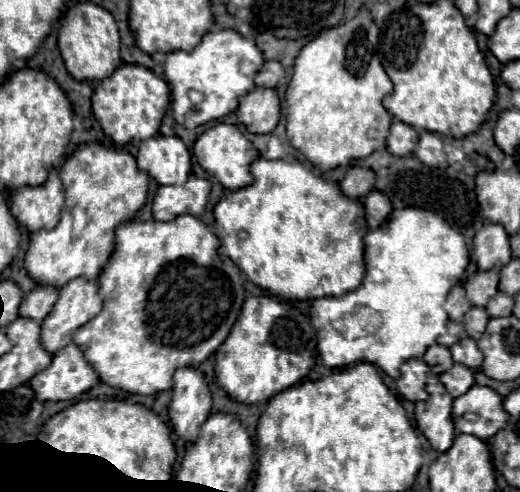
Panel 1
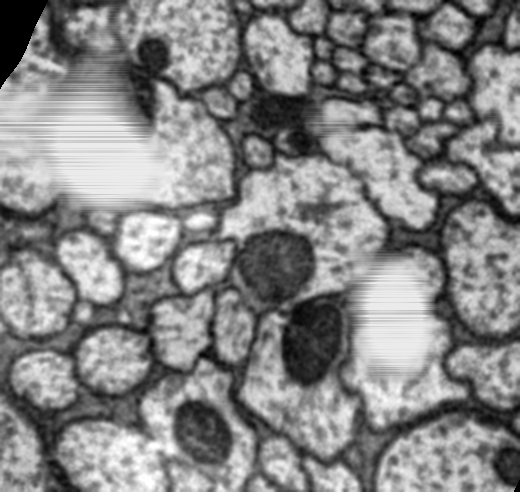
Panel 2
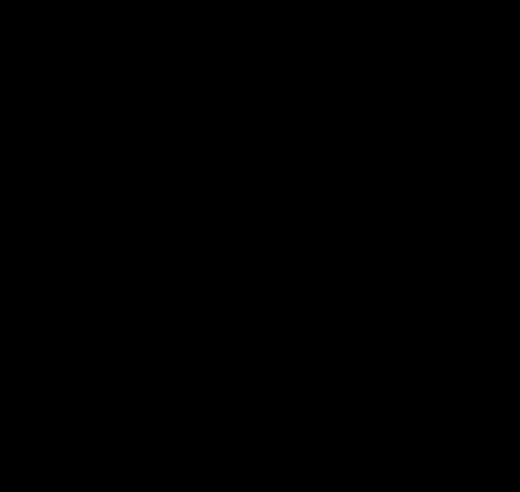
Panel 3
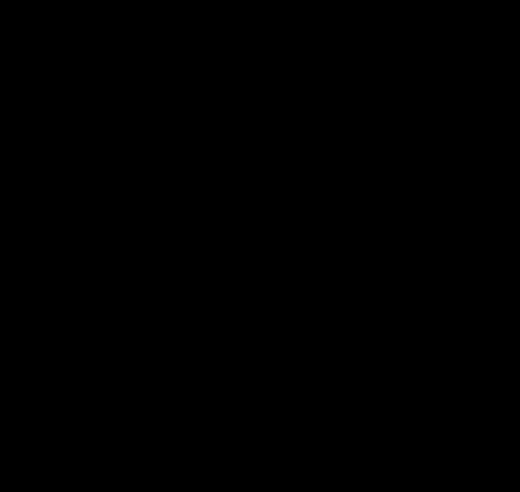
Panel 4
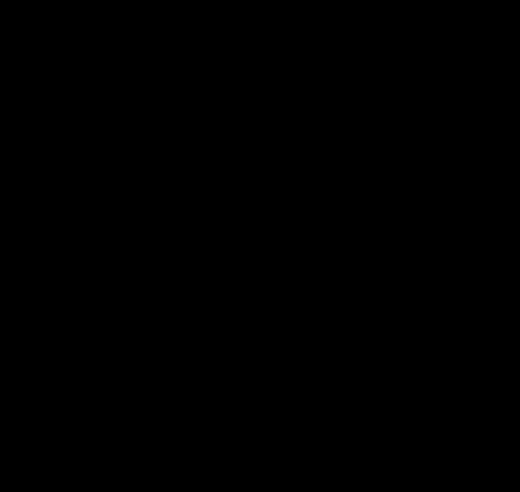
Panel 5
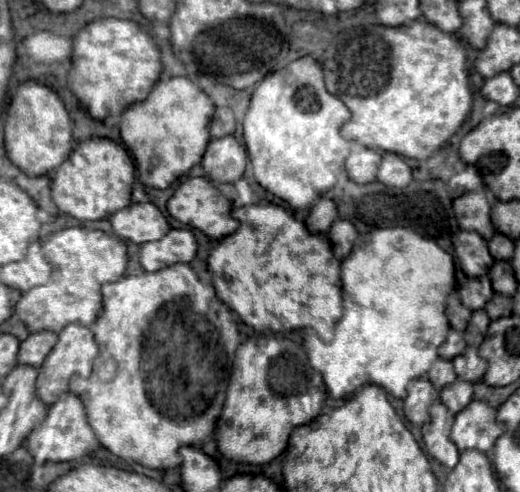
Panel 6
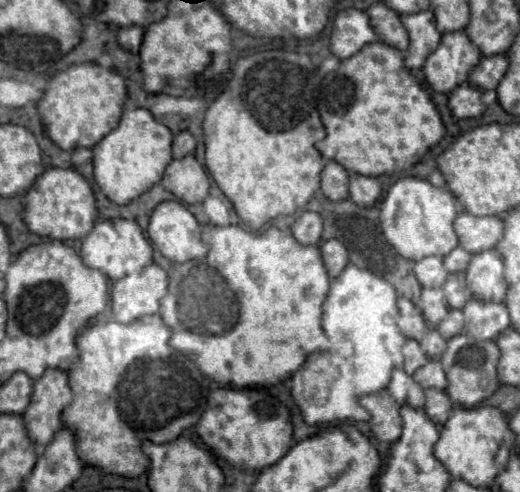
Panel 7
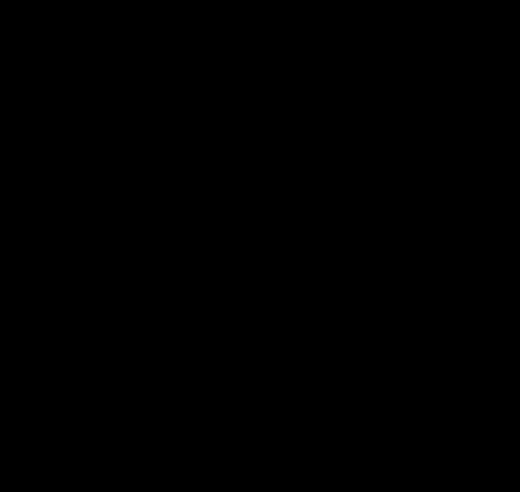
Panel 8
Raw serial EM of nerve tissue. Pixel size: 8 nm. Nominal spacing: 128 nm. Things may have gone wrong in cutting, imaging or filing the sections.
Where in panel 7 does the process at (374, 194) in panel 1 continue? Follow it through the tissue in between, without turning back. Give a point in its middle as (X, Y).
(335, 255)

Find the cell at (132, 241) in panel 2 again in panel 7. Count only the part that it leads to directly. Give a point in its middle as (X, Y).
(184, 178)

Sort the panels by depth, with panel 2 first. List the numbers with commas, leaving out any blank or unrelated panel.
2, 7, 1, 6

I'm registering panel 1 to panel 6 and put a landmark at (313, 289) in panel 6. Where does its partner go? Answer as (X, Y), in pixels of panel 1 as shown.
(329, 258)

